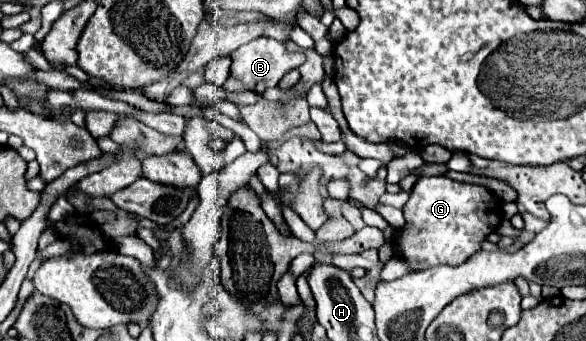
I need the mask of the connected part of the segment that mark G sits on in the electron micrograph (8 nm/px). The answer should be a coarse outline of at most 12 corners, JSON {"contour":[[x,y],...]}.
{"contour":[[412,186],[398,254],[412,270],[456,266],[502,220],[484,186]]}

